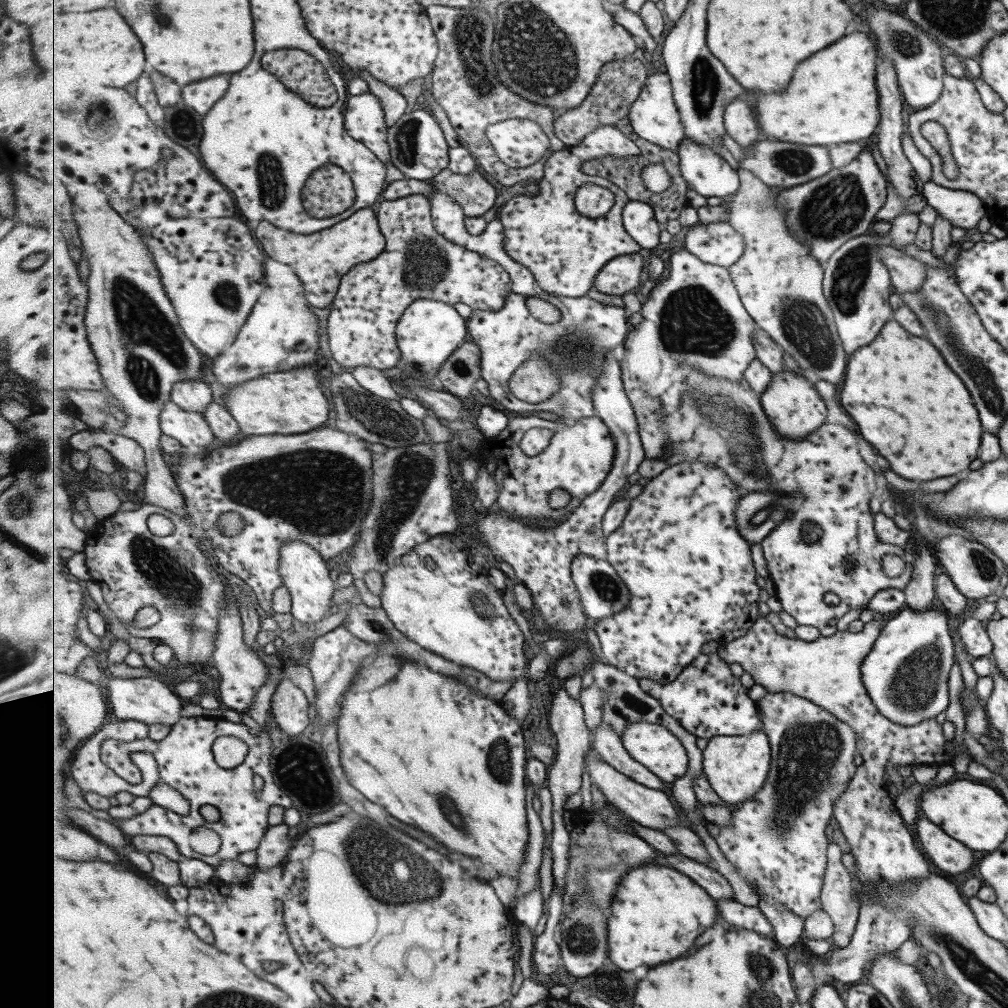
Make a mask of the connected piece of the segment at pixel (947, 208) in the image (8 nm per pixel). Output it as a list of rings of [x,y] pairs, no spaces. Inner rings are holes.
[[[928,181],[922,186],[922,196],[937,215],[957,228],[969,230],[985,216],[981,200],[971,192],[942,188]]]

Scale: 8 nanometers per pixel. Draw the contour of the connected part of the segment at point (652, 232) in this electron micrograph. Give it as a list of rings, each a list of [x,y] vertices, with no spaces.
[[[632,200],[627,204],[623,217],[626,231],[643,249],[653,250],[659,246],[664,226],[655,217],[653,207],[642,201]]]

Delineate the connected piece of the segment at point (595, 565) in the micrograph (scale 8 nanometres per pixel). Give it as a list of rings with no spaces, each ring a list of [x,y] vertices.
[[[591,555],[577,556],[573,564],[573,579],[578,585],[582,607],[588,617],[600,621],[621,614],[630,606],[630,588],[609,560],[601,560]]]

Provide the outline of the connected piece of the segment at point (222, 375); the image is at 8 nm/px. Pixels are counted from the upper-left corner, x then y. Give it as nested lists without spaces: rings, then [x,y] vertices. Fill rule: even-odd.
[[[267,257],[267,290],[255,305],[250,319],[239,331],[238,339],[227,351],[212,359],[212,373],[216,380],[231,389],[253,378],[290,371],[313,365],[319,352],[319,318],[305,299],[304,287],[298,275],[287,264]]]

